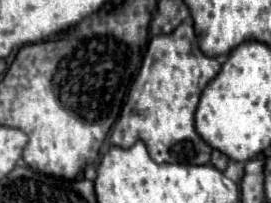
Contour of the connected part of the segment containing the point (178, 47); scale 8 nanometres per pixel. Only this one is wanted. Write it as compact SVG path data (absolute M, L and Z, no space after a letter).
M185 19L173 33L157 35L150 40L131 87L137 83L137 77L143 71L145 63L151 63L149 79L145 81L137 101L129 101L127 97L121 117L113 125L109 141L117 147L127 149L141 139L147 145L151 159L157 163L207 165L213 149L195 131L193 115L195 115L201 91L221 69L219 61L201 53L193 33L193 21Z

